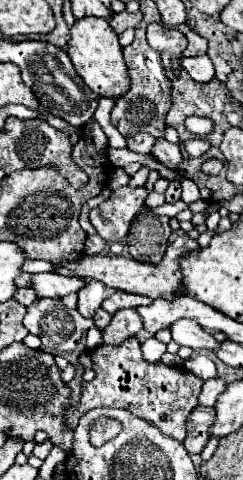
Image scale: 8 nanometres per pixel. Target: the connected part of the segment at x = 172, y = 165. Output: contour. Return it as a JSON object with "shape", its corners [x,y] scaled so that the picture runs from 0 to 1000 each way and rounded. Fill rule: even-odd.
{"shape":[[[654,288],[654,292],[638,296],[621,321],[630,321],[671,346],[687,346],[695,354],[728,358],[728,346],[745,342],[745,329],[753,329],[737,308],[745,308],[737,300],[704,300],[704,296],[687,296],[679,288]]]}

